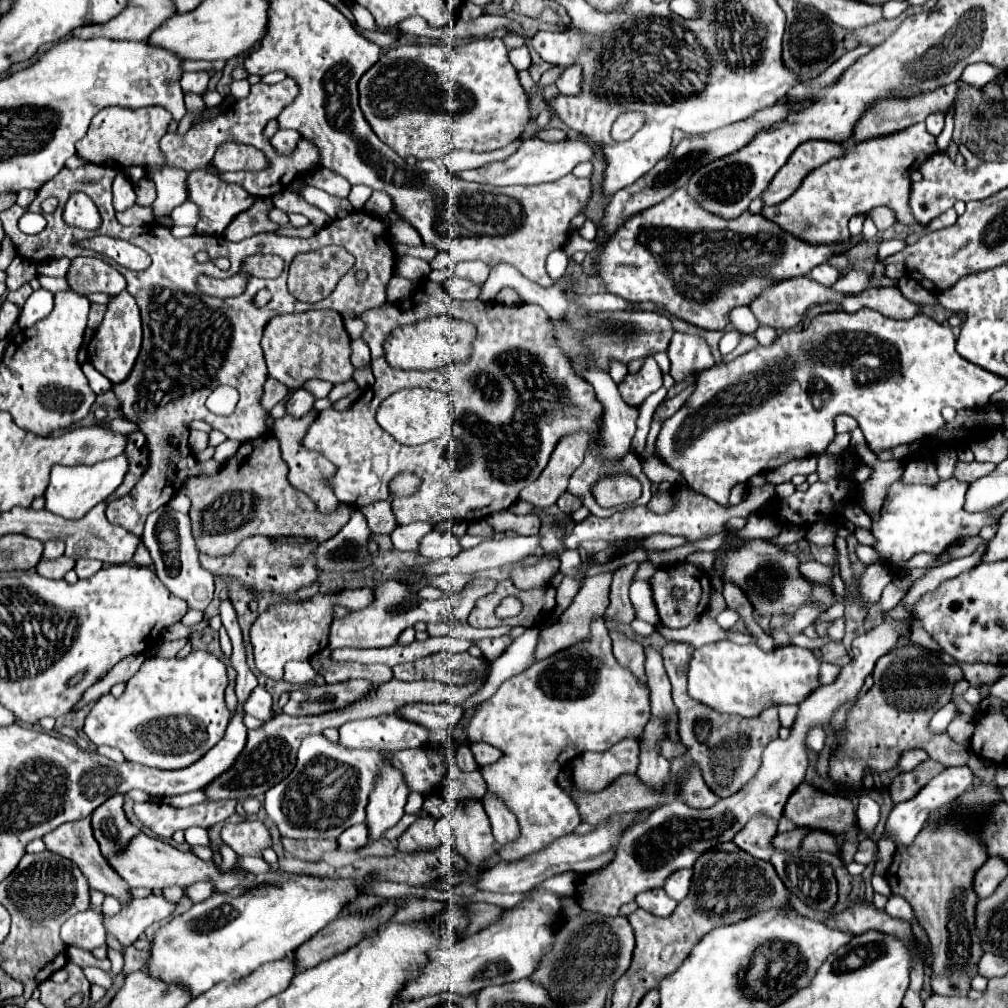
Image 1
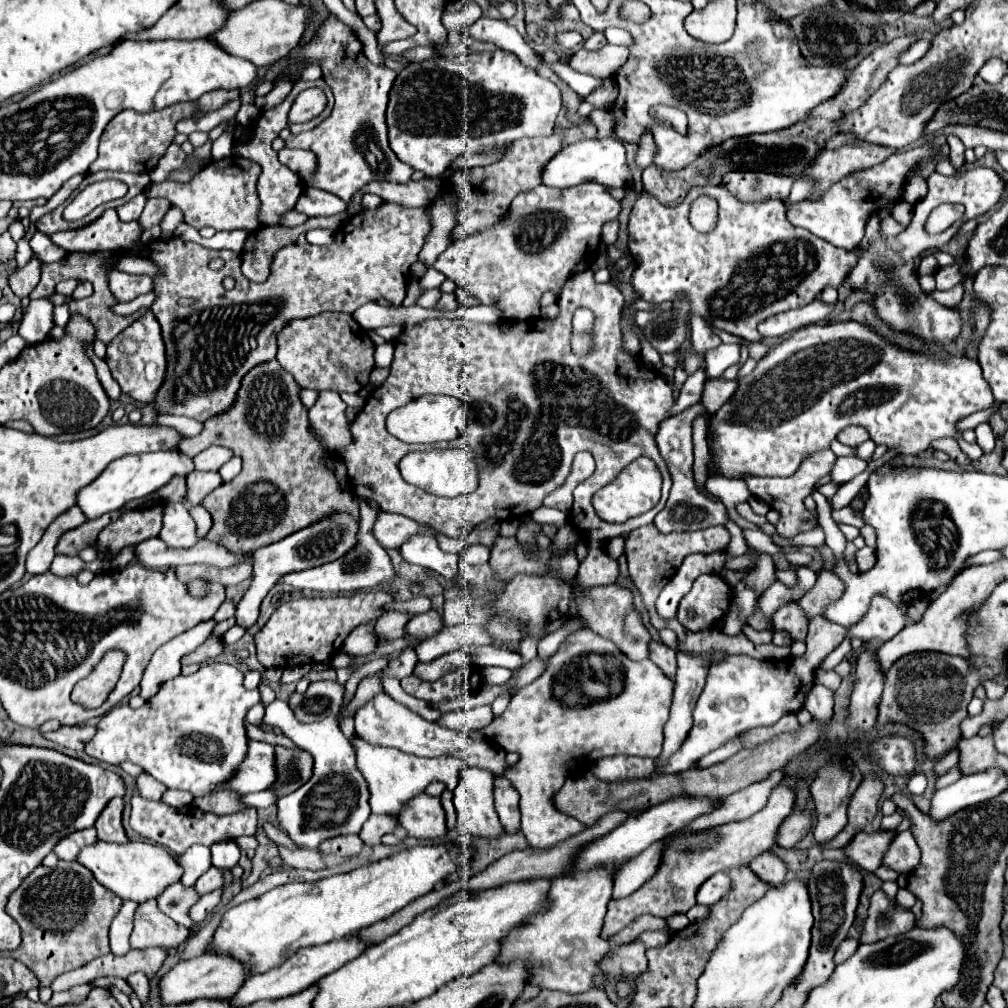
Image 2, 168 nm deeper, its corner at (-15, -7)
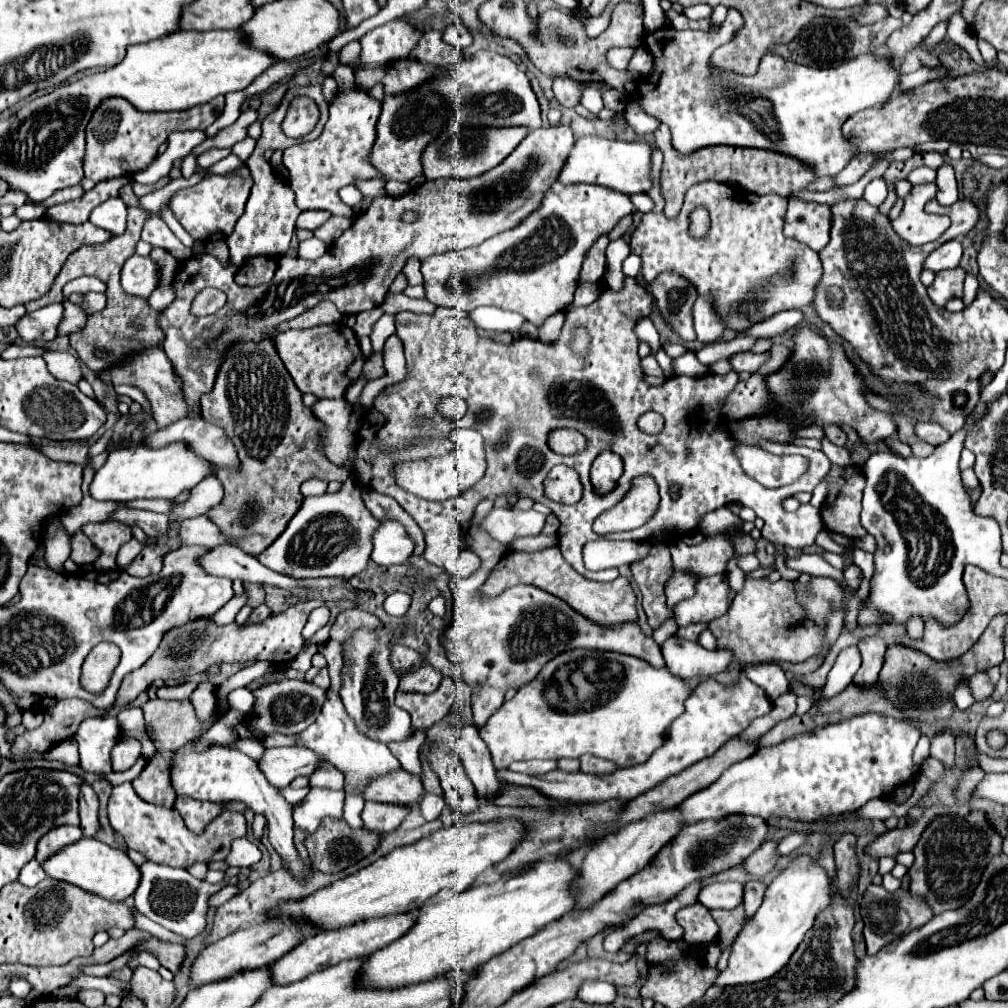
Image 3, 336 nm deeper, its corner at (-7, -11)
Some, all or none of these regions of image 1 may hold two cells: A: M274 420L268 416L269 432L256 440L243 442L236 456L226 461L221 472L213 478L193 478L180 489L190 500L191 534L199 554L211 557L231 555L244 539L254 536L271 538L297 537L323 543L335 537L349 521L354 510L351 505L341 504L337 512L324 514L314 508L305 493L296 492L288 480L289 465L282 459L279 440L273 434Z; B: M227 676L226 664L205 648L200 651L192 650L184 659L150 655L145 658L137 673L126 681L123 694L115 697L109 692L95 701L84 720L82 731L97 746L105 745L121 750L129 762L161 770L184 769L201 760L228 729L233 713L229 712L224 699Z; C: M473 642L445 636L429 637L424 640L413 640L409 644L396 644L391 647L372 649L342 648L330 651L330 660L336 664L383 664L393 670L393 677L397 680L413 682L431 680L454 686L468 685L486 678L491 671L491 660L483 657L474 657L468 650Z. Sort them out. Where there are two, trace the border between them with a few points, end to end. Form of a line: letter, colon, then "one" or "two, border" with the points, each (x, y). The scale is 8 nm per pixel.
A: one
B: one
C: two, border (467, 651), (449, 652), (440, 650), (415, 660), (396, 664), (392, 668)

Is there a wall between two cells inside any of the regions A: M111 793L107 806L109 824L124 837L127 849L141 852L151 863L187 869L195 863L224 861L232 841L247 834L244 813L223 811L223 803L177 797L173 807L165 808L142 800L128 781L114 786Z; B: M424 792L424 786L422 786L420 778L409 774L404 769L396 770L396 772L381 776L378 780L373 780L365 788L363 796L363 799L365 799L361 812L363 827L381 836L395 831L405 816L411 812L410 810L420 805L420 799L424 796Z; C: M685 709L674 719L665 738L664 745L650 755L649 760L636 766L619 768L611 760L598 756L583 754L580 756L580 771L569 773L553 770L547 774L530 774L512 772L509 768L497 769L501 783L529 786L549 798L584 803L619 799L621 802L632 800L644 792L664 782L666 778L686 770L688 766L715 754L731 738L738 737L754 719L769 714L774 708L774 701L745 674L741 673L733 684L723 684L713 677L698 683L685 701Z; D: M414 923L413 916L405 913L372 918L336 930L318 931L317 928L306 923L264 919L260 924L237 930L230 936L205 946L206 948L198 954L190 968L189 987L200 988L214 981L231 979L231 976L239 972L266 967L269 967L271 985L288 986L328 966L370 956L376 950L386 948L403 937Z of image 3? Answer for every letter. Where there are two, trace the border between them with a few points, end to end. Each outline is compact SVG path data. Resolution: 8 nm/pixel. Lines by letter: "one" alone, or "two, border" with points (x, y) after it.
A: two, border (173, 806), (185, 825), (197, 833), (222, 810)
B: two, border (365, 801), (393, 803), (407, 806), (410, 809)
C: two, border (617, 767), (614, 771), (607, 773), (581, 771)
D: two, border (318, 931), (300, 941), (269, 967)

